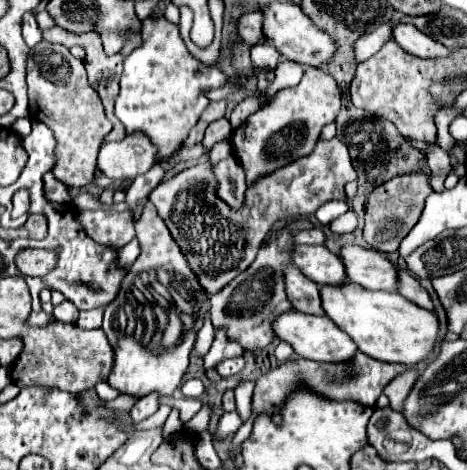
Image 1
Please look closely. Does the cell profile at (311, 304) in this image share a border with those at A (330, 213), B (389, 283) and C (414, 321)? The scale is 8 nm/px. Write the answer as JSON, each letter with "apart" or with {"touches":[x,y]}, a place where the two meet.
{"A":"apart","B":"apart","C":{"touches":[320,300]}}

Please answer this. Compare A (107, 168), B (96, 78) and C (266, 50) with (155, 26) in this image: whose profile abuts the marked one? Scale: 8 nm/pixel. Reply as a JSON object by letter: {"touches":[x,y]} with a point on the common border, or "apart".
{"A":{"touches":[149,138]},"B":{"touches":[118,86]},"C":"apart"}

